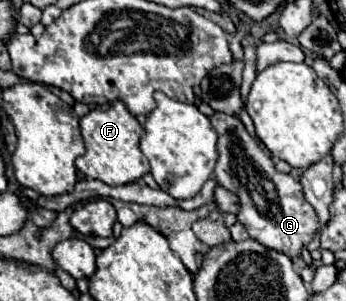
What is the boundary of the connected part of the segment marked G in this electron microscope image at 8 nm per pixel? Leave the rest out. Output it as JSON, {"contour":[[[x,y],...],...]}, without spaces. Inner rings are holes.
{"contour":[[[213,113],[209,119],[219,135],[215,177],[221,187],[239,195],[241,211],[237,221],[243,223],[249,229],[249,235],[265,247],[285,251],[289,257],[299,255],[301,247],[313,237],[313,231],[317,231],[317,217],[313,215],[313,207],[303,199],[299,181],[275,171],[271,157],[261,151],[237,115]]]}

